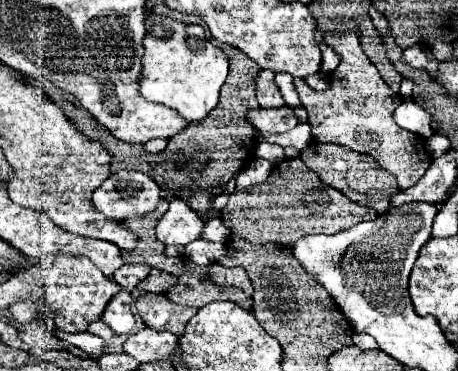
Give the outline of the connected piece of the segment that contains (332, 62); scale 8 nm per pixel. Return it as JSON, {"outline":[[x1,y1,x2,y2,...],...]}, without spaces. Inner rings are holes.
{"outline":[[316,30,314,36,316,36,318,48,320,48,320,52,322,52,322,66,320,66,320,74,322,74,322,76,328,76,328,74,336,68,338,58,336,58,336,54,332,52,332,48,328,48,328,46,322,42,322,34,320,34,320,30]]}

